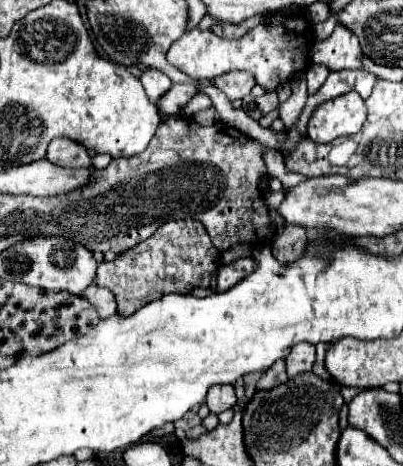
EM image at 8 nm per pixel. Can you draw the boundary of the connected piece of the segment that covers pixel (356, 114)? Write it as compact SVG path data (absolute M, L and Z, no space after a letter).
M349 91L315 107L307 123L307 135L317 143L331 143L337 137L361 131L365 119L365 101L355 91Z

